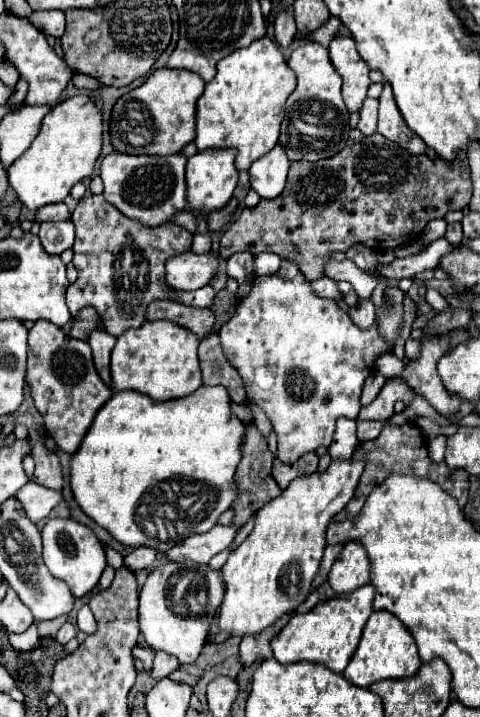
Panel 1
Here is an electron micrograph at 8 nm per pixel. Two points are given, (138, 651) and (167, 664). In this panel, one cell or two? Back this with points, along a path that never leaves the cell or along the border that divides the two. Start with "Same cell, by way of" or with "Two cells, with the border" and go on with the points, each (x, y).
Two cells, with the border (146, 673), (152, 668), (156, 656), (156, 651)

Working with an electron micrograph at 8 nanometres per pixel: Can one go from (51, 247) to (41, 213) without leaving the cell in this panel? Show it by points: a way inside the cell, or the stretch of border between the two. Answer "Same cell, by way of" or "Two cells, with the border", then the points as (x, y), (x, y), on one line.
Two cells, with the border (41, 224), (45, 222), (58, 222), (71, 219)

